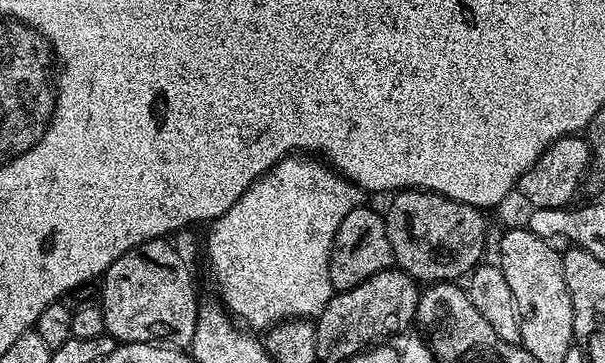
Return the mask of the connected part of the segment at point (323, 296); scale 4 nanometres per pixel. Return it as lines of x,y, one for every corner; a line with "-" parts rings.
294,153
285,159
280,159
267,174
260,175
249,186
247,193
243,193
243,197
239,197
239,201
235,201
235,205
231,205
231,209
227,209
227,213
223,213
223,217
213,220
208,228
209,236
205,239
205,251
209,254
209,267
213,270
213,279
217,282
218,293
221,294
220,302
230,316
234,320
240,321
246,328
261,333
285,319
309,319
320,315
321,310
327,305
327,301
331,301
331,297
335,293
331,285
331,269
329,268
335,233
339,233
339,225
343,225
343,217
347,217
347,213
351,213
351,209
362,206
363,199
361,198
363,198
363,192
357,184
349,182
344,175
334,171
320,158
306,157
301,153

